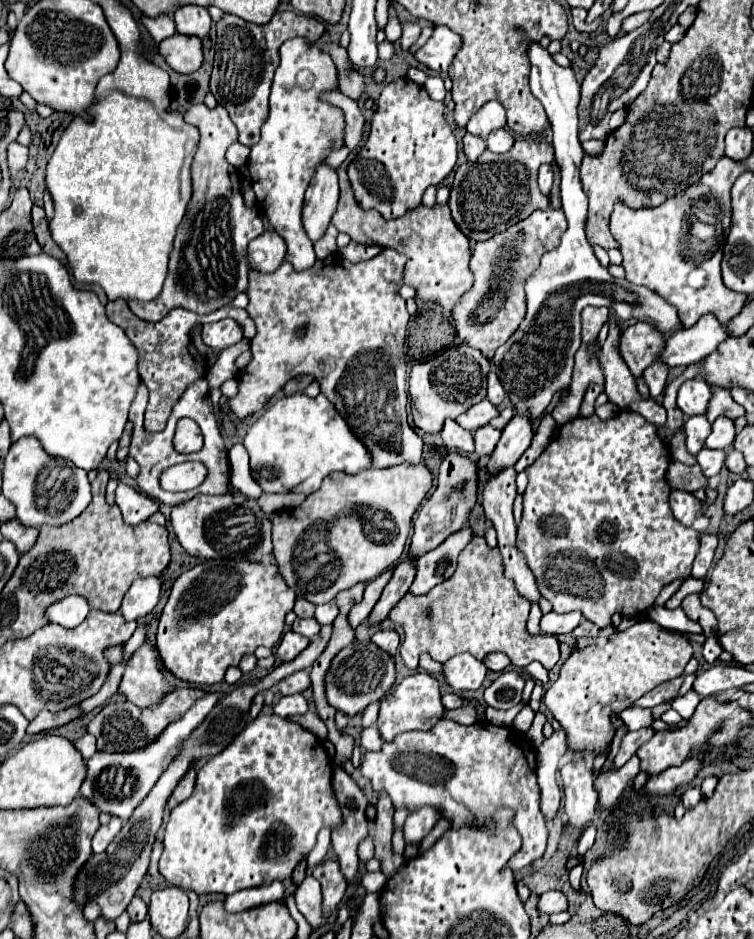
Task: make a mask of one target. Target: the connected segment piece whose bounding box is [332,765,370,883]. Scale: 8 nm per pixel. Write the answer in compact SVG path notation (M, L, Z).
M334 765L334 793L336 793L338 803L342 805L344 823L342 823L342 827L338 827L338 829L332 831L332 847L334 847L336 855L338 855L338 863L340 863L340 869L342 869L344 877L346 877L346 881L348 881L348 883L356 883L356 879L358 879L358 865L360 865L356 849L358 849L360 841L368 835L368 825L370 825L370 821L368 821L368 817L366 817L368 801L366 801L362 789L360 789L360 787L352 781L352 777L350 777L344 769L340 769L338 765Z

